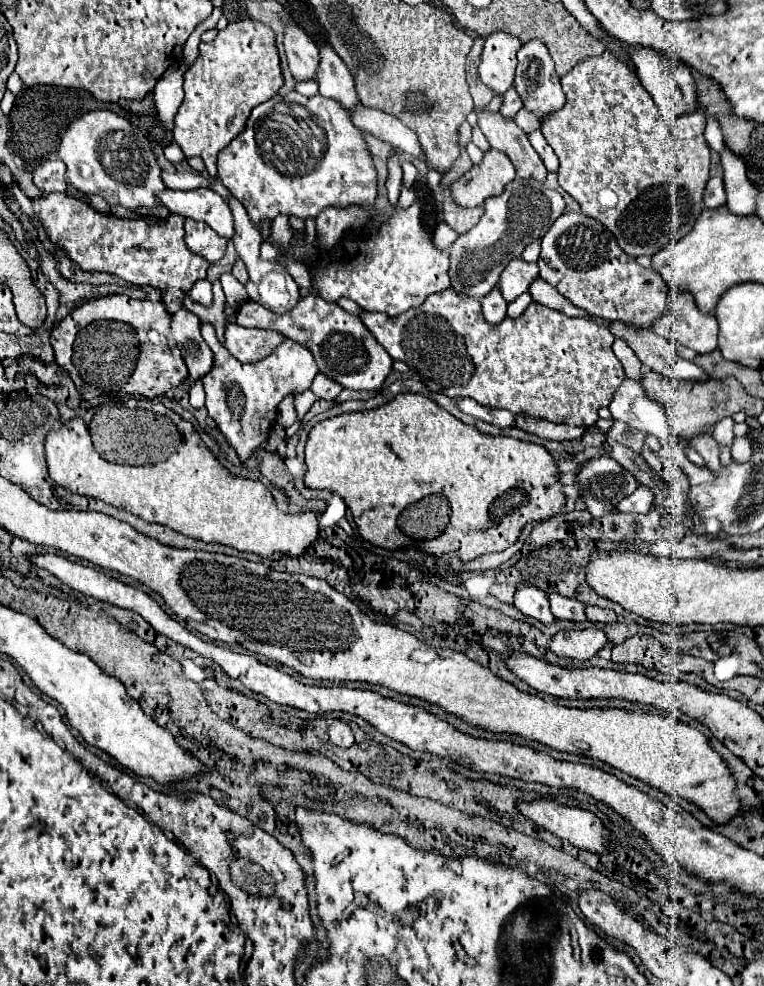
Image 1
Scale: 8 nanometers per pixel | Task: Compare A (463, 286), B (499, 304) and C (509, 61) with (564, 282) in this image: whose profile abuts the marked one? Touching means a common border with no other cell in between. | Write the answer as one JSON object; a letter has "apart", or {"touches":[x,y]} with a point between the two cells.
{"A":{"touches":[550,225]},"B":"apart","C":"apart"}

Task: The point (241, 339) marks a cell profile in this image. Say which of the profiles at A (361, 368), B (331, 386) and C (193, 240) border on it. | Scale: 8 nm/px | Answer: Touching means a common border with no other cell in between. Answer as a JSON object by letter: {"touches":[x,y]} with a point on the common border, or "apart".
{"A":{"touches":[263,329]},"B":"apart","C":"apart"}

